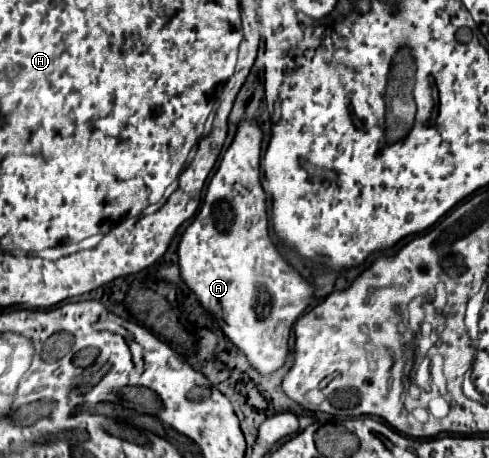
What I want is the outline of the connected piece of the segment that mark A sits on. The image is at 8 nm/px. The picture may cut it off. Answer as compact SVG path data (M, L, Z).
M242 122L234 142L226 150L216 174L212 176L206 188L206 196L198 214L180 238L178 256L182 280L198 296L200 304L214 314L224 334L246 354L250 364L260 374L270 374L284 364L288 356L286 342L290 338L292 324L306 310L314 288L308 280L300 278L300 274L292 270L292 266L288 266L288 262L278 252L276 244L268 238L266 194L260 186L260 142L260 124Z

